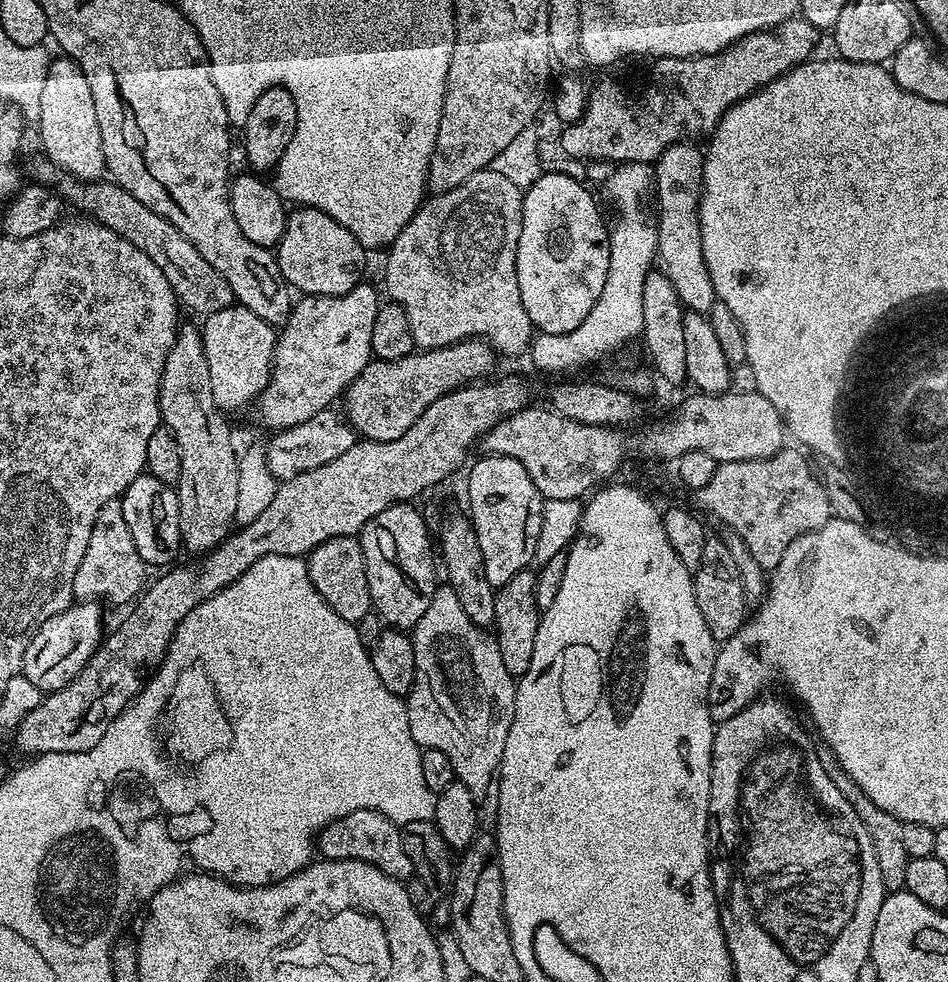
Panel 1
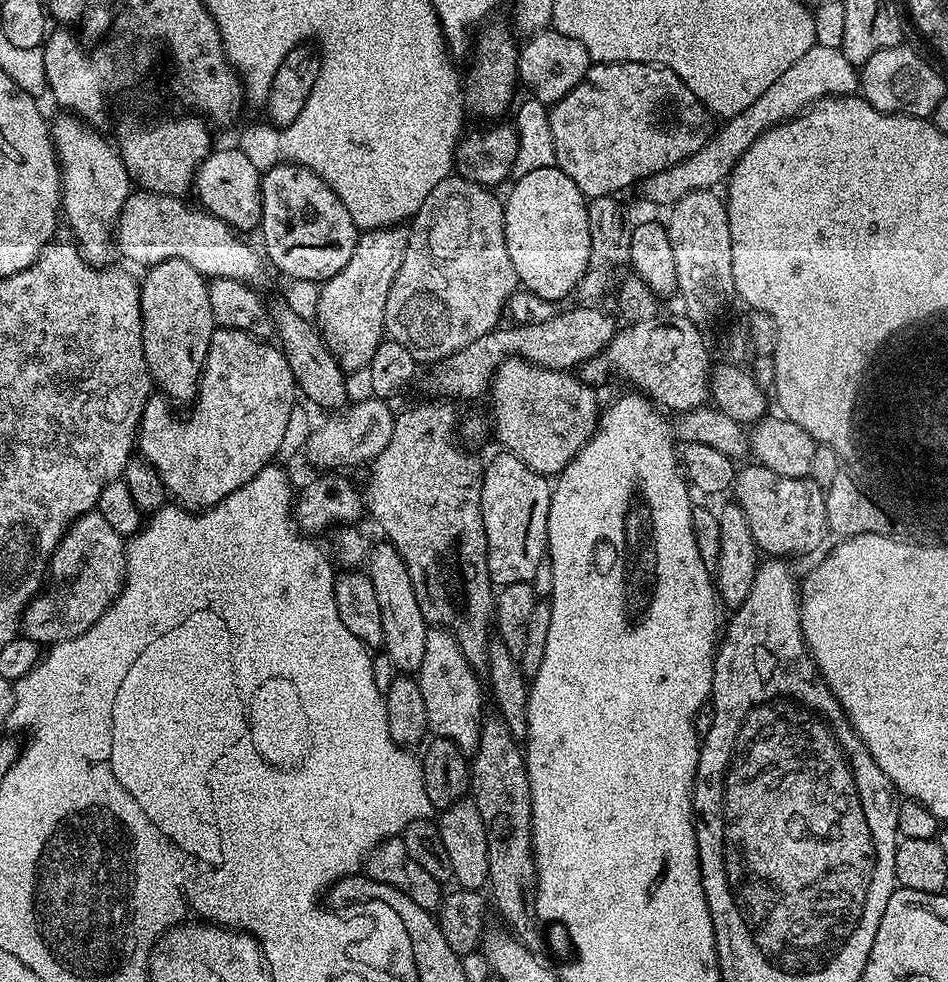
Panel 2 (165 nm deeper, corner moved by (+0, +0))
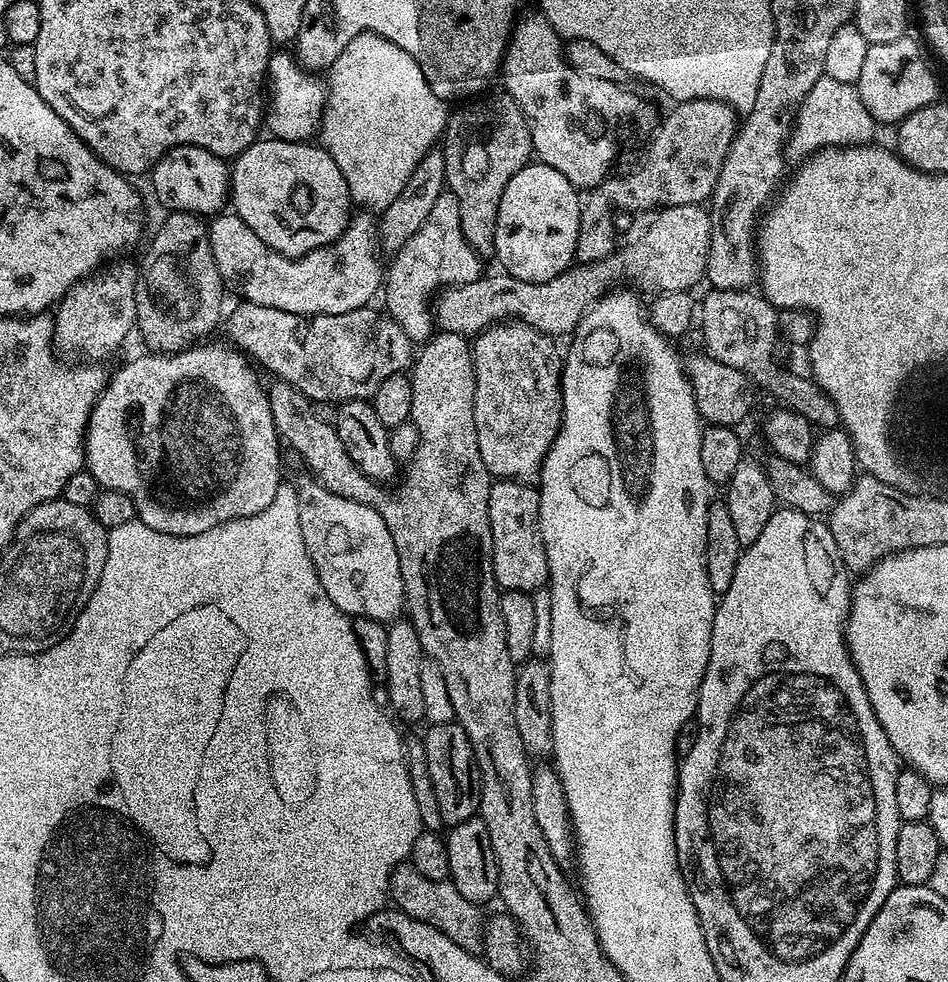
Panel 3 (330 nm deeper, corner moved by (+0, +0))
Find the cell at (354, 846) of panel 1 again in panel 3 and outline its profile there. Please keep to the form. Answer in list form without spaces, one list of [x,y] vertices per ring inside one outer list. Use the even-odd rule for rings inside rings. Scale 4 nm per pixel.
[[[405,862],[392,871],[392,877],[388,883],[388,895],[391,903],[407,916],[434,926],[442,934],[446,934],[446,938],[458,942],[458,946],[462,946],[470,953],[476,954],[481,951],[486,916],[480,913],[483,911],[477,905],[466,902],[466,898],[458,894],[451,879],[431,880],[426,878],[426,874],[418,874],[418,870],[412,863]]]

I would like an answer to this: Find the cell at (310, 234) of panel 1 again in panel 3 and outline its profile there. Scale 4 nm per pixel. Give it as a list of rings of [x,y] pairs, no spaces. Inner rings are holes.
[[[258,138],[251,144],[248,149],[235,157],[230,164],[230,208],[238,217],[242,218],[242,222],[246,222],[246,226],[250,226],[250,230],[254,230],[254,234],[258,234],[258,238],[262,238],[262,242],[266,242],[266,246],[270,246],[274,251],[281,252],[283,256],[304,256],[310,250],[318,250],[327,244],[333,244],[341,234],[347,230],[350,223],[350,213],[353,211],[352,195],[348,193],[346,186],[346,178],[342,178],[342,170],[338,170],[338,162],[334,162],[334,158],[330,158],[330,154],[323,146],[316,142],[301,142],[298,140],[278,140],[275,138]]]

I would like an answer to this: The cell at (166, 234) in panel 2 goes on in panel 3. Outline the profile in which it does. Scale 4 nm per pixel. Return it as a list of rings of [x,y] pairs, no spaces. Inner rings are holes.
[[[220,214],[208,224],[208,237],[210,238],[210,246],[214,254],[214,262],[220,271],[220,277],[229,285],[232,284],[241,292],[243,299],[249,304],[257,304],[258,306],[274,306],[274,310],[286,310],[290,314],[298,314],[299,316],[325,316],[326,314],[346,314],[350,310],[358,310],[359,308],[367,308],[373,303],[372,299],[377,299],[378,293],[382,288],[382,264],[380,268],[381,249],[378,247],[378,224],[371,215],[360,214],[364,216],[353,215],[349,226],[343,234],[333,244],[322,246],[318,250],[310,250],[304,256],[283,256],[281,252],[276,252],[270,246],[266,246],[266,242],[262,242],[262,238],[258,238],[258,234],[254,234],[254,230],[250,230],[250,226],[246,226],[246,222],[242,222],[242,218],[238,218],[235,214]]]

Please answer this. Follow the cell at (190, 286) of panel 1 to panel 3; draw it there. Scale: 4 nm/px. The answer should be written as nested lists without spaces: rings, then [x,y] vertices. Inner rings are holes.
[[[240,302],[236,309],[229,311],[226,316],[226,324],[228,320],[228,334],[232,338],[231,343],[236,345],[243,353],[246,353],[257,365],[262,364],[277,379],[285,380],[290,386],[294,386],[303,396],[317,405],[333,404],[338,406],[346,400],[366,400],[371,401],[372,395],[378,390],[378,386],[382,386],[382,382],[386,382],[386,378],[390,378],[394,374],[404,372],[405,369],[413,363],[414,360],[414,341],[406,334],[406,330],[402,330],[402,326],[398,326],[398,322],[394,322],[392,317],[383,311],[375,312],[375,307],[359,308],[358,310],[350,310],[346,314],[326,314],[325,316],[299,316],[298,314],[290,314],[286,310],[274,310],[274,306],[258,306],[257,304],[249,304]]]

